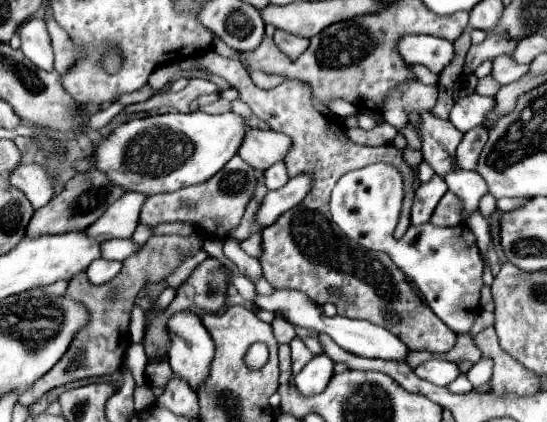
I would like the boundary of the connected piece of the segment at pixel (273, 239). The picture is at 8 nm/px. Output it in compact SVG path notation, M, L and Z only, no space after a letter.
M209 50L199 56L201 68L209 74L217 74L225 78L237 92L239 98L263 120L271 130L287 134L293 142L289 152L285 154L285 166L289 176L309 174L313 178L311 190L305 200L285 212L275 224L267 226L261 236L261 256L259 262L263 266L263 276L273 288L289 288L305 292L315 304L335 304L341 316L363 318L377 326L387 328L395 336L399 336L413 350L429 350L429 352L447 352L457 334L453 334L427 306L421 292L411 286L407 276L389 260L389 256L373 250L365 250L351 242L343 232L333 224L329 216L329 196L335 182L349 170L365 168L375 162L385 162L397 166L403 178L409 178L409 186L405 188L405 200L399 216L399 224L395 228L395 238L401 238L405 230L411 226L409 212L413 202L413 174L411 168L403 160L403 152L393 146L359 146L345 136L345 126L321 116L311 100L309 84L301 80L285 80L283 84L263 90L255 86L245 72L245 66L235 60L227 60L217 52Z

